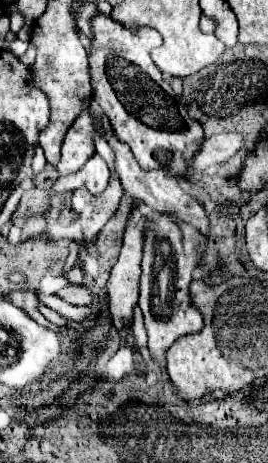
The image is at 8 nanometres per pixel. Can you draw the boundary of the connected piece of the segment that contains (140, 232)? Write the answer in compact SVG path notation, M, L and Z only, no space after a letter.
M144 219L132 229L126 227L124 245L120 257L108 279L108 299L112 323L132 323L132 311L138 301L138 281L140 281L140 259L144 241Z

